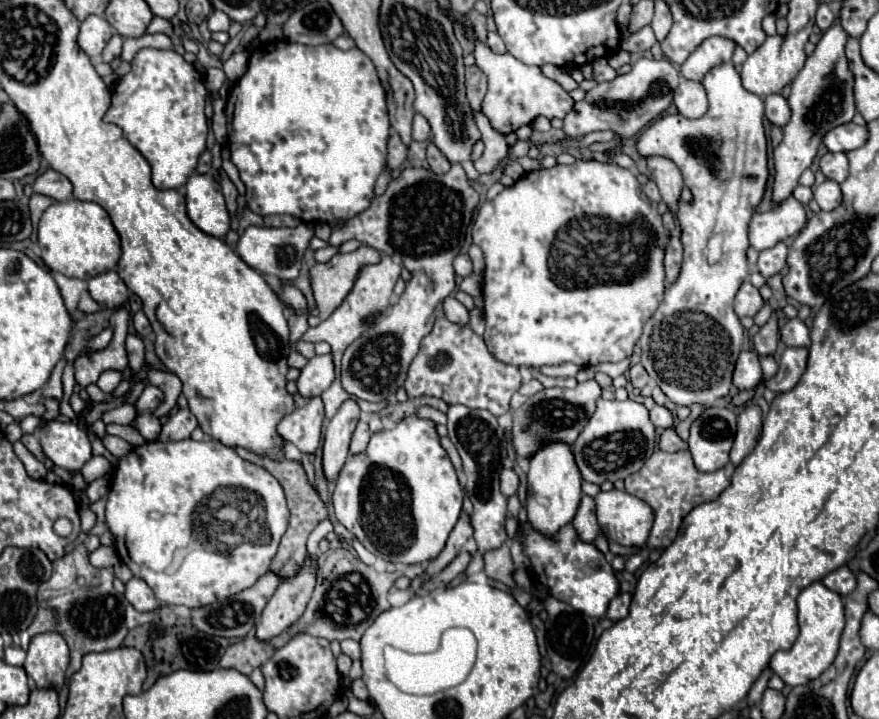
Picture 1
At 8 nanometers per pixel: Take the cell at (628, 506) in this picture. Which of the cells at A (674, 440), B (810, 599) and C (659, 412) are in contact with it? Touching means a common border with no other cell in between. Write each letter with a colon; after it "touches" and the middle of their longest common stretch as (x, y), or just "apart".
A: apart
B: apart
C: apart

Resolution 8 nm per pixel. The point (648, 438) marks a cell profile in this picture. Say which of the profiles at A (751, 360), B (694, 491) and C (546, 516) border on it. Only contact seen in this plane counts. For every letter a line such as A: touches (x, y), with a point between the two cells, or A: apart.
A: apart
B: touches (643, 464)
C: touches (576, 463)

